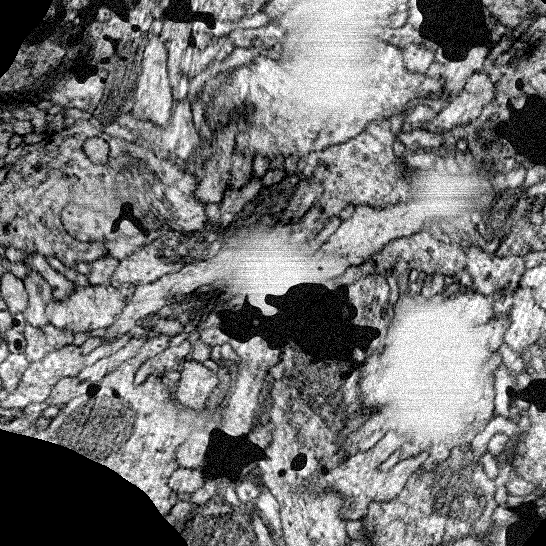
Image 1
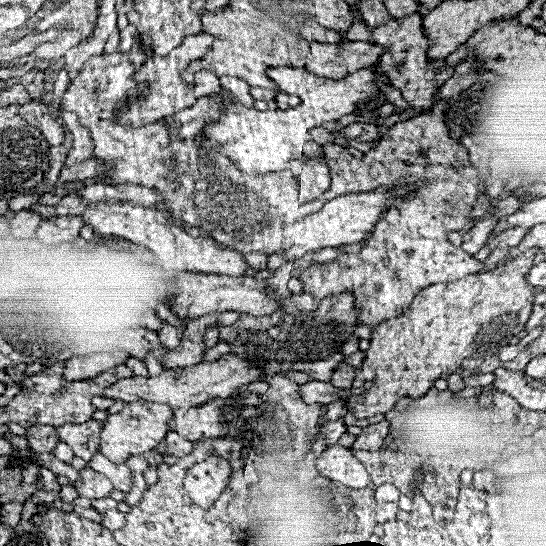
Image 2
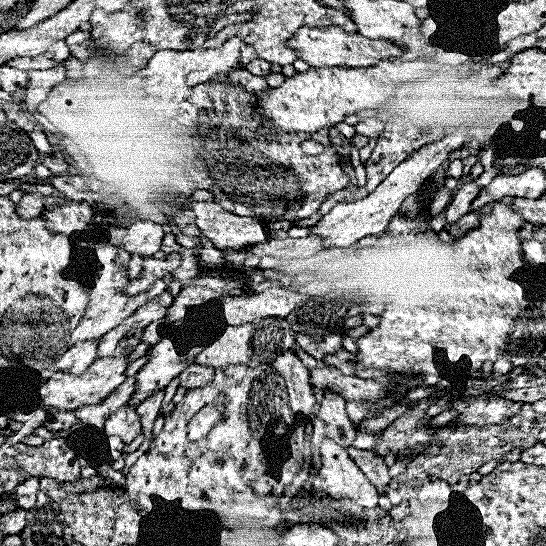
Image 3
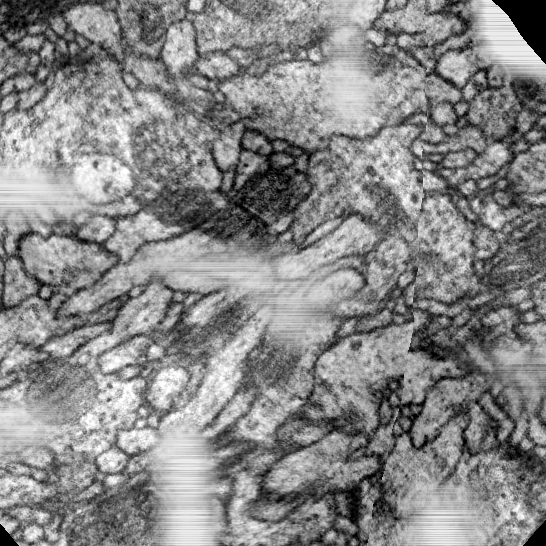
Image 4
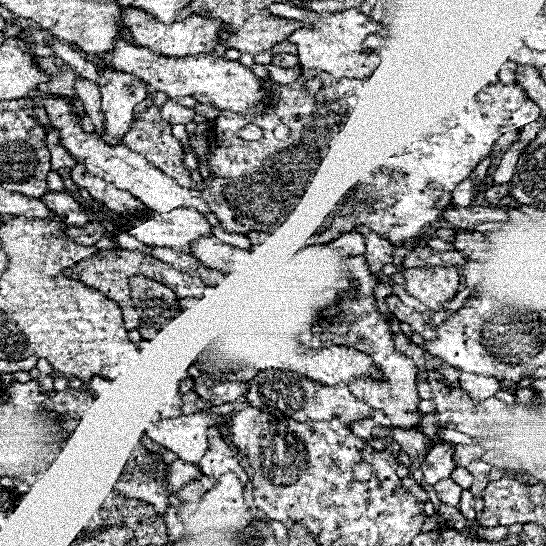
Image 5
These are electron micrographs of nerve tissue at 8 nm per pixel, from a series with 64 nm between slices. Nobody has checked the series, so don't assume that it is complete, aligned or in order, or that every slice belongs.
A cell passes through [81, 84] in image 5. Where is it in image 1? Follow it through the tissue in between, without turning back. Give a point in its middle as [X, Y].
[443, 245]

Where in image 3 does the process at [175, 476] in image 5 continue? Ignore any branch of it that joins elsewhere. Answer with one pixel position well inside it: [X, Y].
[364, 440]

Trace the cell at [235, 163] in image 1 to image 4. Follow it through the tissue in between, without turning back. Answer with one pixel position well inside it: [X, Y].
[258, 142]

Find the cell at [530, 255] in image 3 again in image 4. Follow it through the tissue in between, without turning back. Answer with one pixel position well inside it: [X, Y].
[445, 113]

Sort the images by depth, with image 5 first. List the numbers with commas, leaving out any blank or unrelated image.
5, 3, 1, 2, 4

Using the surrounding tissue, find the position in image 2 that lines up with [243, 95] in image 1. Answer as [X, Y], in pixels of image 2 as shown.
[387, 390]

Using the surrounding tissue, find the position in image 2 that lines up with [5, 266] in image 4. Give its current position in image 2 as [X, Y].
[80, 455]

